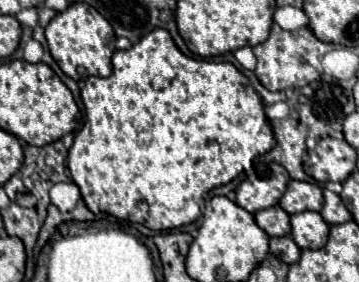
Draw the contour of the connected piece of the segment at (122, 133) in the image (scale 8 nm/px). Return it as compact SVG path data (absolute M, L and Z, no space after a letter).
M155 28L155 32L149 32L147 36L143 36L143 40L139 40L131 48L117 50L113 54L113 74L109 78L89 76L85 80L85 86L81 88L81 100L85 104L87 122L77 132L75 142L69 148L69 156L67 156L67 168L71 172L73 182L79 186L79 190L83 194L83 200L89 206L91 212L101 210L101 212L107 212L107 214L111 214L115 218L143 224L143 226L147 226L151 230L171 230L171 228L179 228L183 224L191 224L193 220L197 220L199 214L201 214L203 196L209 190L231 182L237 174L242 173L245 170L242 162L248 162L248 170L252 169L254 158L265 154L277 144L275 136L273 136L273 128L267 122L261 98L253 90L253 86L249 84L247 76L243 72L239 72L231 62L207 62L207 60L197 60L197 58L185 56L175 46L171 34L165 28Z

